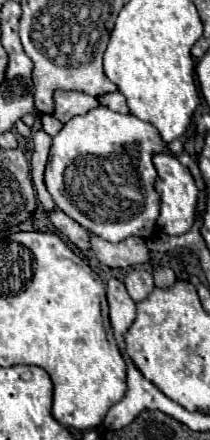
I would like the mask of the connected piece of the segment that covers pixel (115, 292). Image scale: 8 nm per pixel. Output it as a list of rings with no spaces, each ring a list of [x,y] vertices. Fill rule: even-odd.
[[[116,278],[108,280],[106,296],[108,296],[108,304],[110,304],[112,330],[114,330],[118,346],[120,346],[120,352],[124,354],[124,330],[128,330],[128,326],[136,318],[136,304],[132,302],[132,298],[128,298],[124,284]]]

